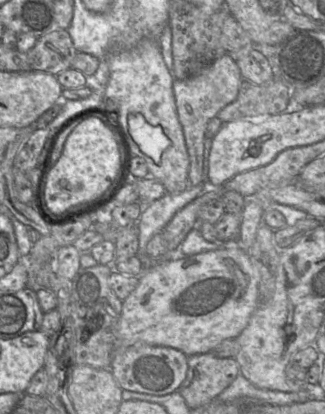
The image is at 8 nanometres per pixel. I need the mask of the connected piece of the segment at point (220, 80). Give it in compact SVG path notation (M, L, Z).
M225 53L197 75L187 79L174 79L173 92L175 95L177 115L183 128L185 143L189 155L189 184L196 186L204 180L203 159L204 140L208 122L216 117L220 110L236 100L240 85L243 81L240 69L229 53Z

